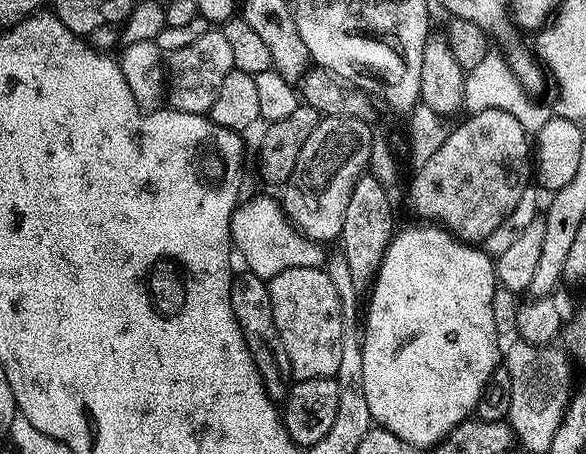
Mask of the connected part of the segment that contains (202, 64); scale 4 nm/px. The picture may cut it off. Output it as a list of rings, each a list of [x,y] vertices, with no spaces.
[[[208,31],[200,35],[196,43],[180,47],[180,51],[169,54],[164,69],[169,108],[185,113],[209,114],[224,79],[233,69],[232,51],[228,47],[228,39],[224,39],[221,31]]]

